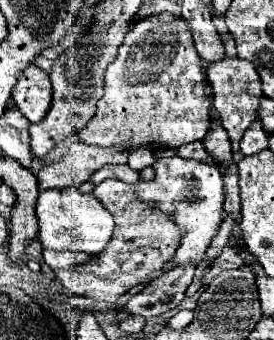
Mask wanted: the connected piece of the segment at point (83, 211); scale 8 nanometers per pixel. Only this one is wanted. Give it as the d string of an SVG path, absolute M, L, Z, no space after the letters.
M78 189L40 191L36 217L40 225L40 243L44 249L52 251L84 251L88 255L98 255L108 245L114 229L114 219L106 207L92 193L80 193Z

